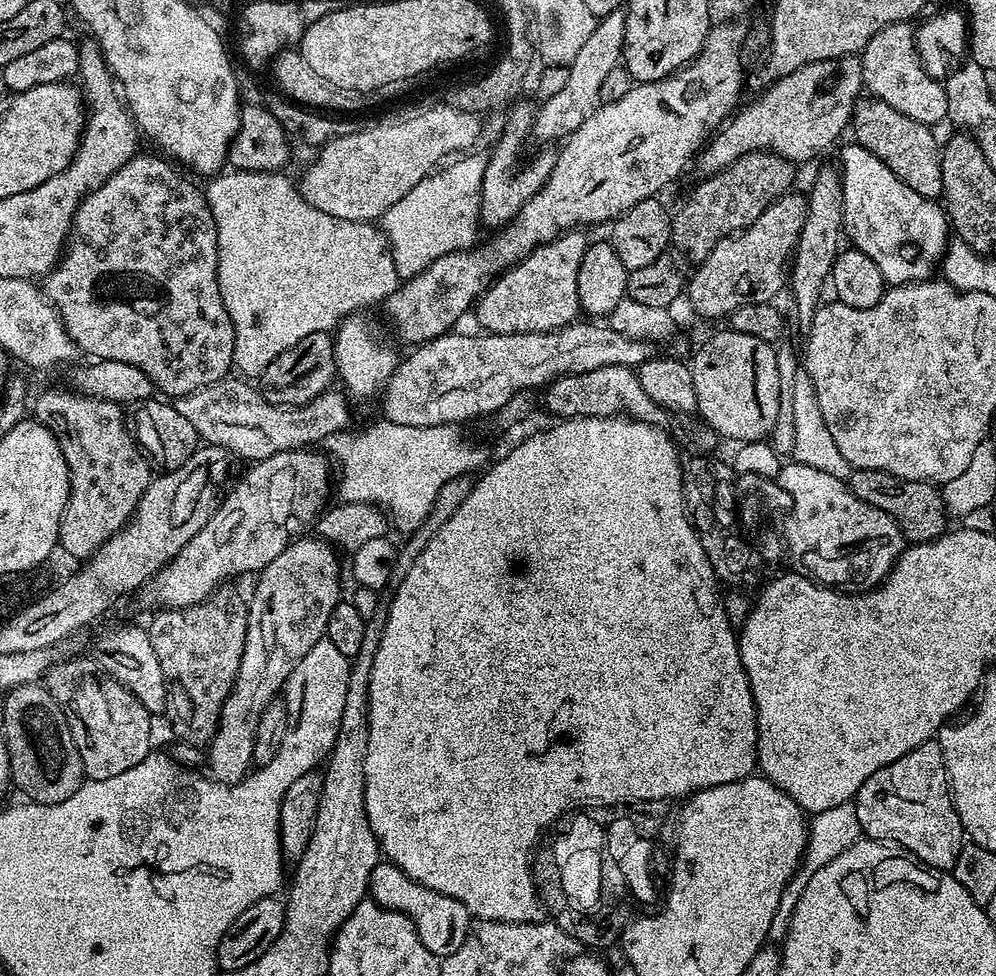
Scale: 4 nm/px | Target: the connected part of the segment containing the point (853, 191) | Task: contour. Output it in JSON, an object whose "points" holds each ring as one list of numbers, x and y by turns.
{"points":[[849,142,840,152,838,164,841,178,842,198,844,199,844,233,850,241,851,247,856,248,866,258,874,261,874,266,882,270,885,285,910,284,927,280,932,272,941,267,944,253,948,251,950,243,950,225,947,211,937,201,922,198,918,190,910,190,882,158,874,158,870,150,866,150,855,142]]}

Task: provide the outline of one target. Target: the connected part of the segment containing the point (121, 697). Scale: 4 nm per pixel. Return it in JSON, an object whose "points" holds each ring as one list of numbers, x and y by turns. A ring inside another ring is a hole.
{"points":[[91,659,88,660,60,660,57,664,55,661,44,673,42,683,64,712,68,733,74,738,74,746,78,746,78,754,82,758,85,777,90,780,105,780,130,770,130,766,138,766,138,762,142,762,142,758,153,751,153,717,134,698,134,694,130,694,130,690,123,688,117,680,110,679]]}

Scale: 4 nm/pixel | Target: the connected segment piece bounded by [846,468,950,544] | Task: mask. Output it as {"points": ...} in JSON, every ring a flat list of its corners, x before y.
{"points":[[857,468,846,481,849,490,862,502,890,514,904,534,905,541,925,544,938,539,949,527,950,517,937,485,927,480,907,480,873,468]]}

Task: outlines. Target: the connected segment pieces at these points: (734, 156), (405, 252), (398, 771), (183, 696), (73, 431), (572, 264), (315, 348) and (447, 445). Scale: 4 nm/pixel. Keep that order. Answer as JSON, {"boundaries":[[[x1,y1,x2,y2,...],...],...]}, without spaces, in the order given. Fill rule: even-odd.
{"boundaries":[[[859,55,843,57,842,64,844,72,837,74,836,85,825,92,820,92,820,64,803,64,798,70,773,79,773,84,760,100,746,108,741,107,709,139,698,156,704,174,720,172,751,152,772,151,793,162,812,160,822,155,843,132,849,131,856,101,865,91]],[[469,151,425,174,422,182,418,182,406,198,393,200,390,210,386,210,382,217,382,231,388,240,394,266,402,278,422,274,430,262,451,252,471,249,477,243,476,231,482,228,482,178,486,174,489,153,476,151]],[[575,416,573,420,561,419,553,428,526,437,517,448,510,449,480,481,477,479,473,483,470,494,464,499,462,506,458,506,458,510,450,514,448,521,437,532,433,532,416,561,410,566,410,570,406,575,399,577,395,585,396,593,393,594,392,601,388,604,388,612,386,611,384,616,384,629,380,635,380,645,374,654,374,666,370,670,368,683,368,741,364,771,366,818,370,822,370,830,374,830,376,840,380,844,381,853,391,863,396,864,414,882,462,902,466,906,469,917,511,924,534,924,541,919,540,900,536,897,535,886,532,885,532,871,534,871,532,851,536,832,547,819,551,819,555,812,560,812,560,808,567,803,635,796,669,796,672,802,676,802,710,786,738,782,757,771,756,707,750,682,746,678,746,670,742,666,738,632,726,618,721,585,712,581,712,572,708,572,708,564,704,564,704,552,700,552,702,542,696,533,697,525,684,505,681,457,676,456,676,448,666,433,664,428,656,428,641,420,629,420,626,416]],[[228,587,217,588,201,604,192,604,188,608,160,608,157,616,146,624,150,646,154,646,154,654,158,654,158,666,162,666,162,678,168,687,168,724,176,735,175,739,181,744,204,746,212,739,220,721,220,711,232,692,234,678,242,662,242,650,246,646,248,606,245,597,240,597,234,589]],[[65,388,46,389,36,400,34,418,46,426,50,434,54,434,68,467,69,490,60,519,59,547,65,548,72,556,87,558,128,523,142,494,148,489,148,482,153,479,154,472,130,431,125,409,121,405,102,398,83,396,81,392]],[[569,230,560,233,555,240,550,241,549,244,539,244,534,251,531,252,525,258,525,260,519,260,513,268,509,268,507,272,503,272,501,276,496,277,491,284,488,285,488,289,483,292,474,305,474,317,481,324,485,333,497,332,498,334,514,334,515,332,551,332,554,328,565,328,568,324,573,323,581,315,580,303,578,302,578,266,582,262,584,252,588,249,590,240,589,237,583,236,583,231]],[[319,332,302,338,302,342,290,346,258,378,260,391,272,404,281,404,287,408,297,408,299,404,318,398,318,394,329,391,337,379,336,359,334,358,334,339,329,333]],[[377,419,377,424,364,428,361,432,352,433,352,430,330,434,322,442,322,448,329,457,337,458,340,468,340,496,343,503,366,502,379,504,385,509,391,523,396,524,411,534,417,528,423,527,424,519,430,514,434,502,438,498,438,490,446,486,459,476,468,476,471,468,476,468,484,460,484,448,480,444,472,444,472,440,460,426,446,424,444,426,398,426,398,422]]]}

